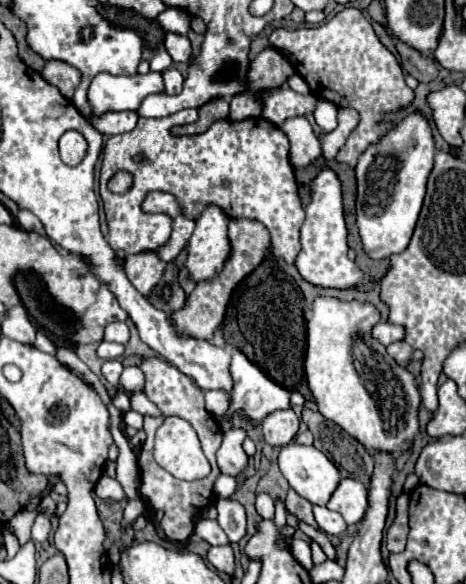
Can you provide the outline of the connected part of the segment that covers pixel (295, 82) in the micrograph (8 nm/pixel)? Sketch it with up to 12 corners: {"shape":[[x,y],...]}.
{"shape":[[298,72],[288,76],[286,84],[300,94],[310,94],[308,84]]}

